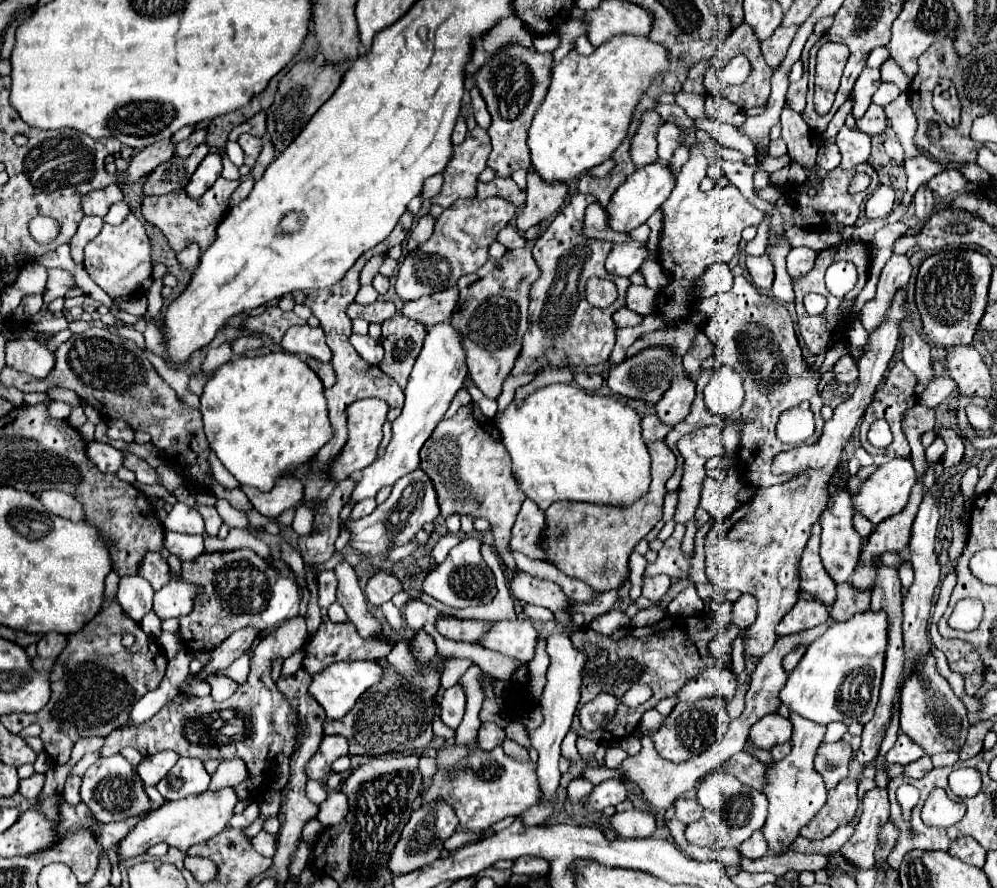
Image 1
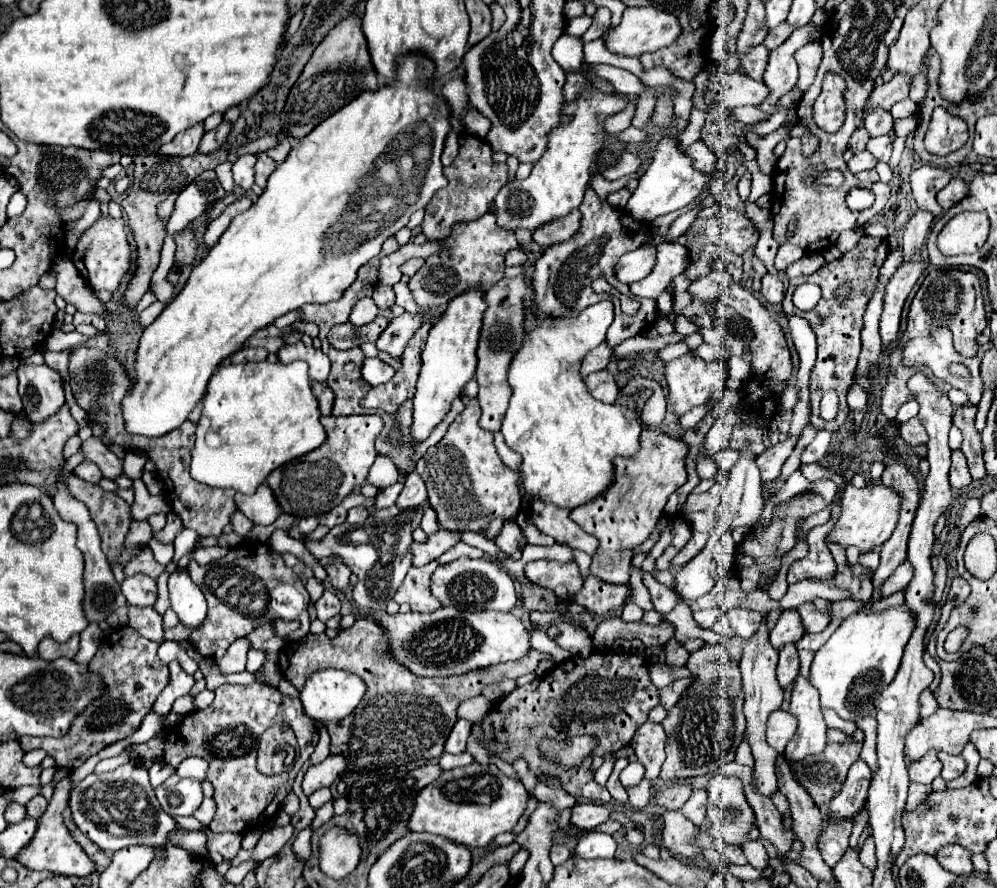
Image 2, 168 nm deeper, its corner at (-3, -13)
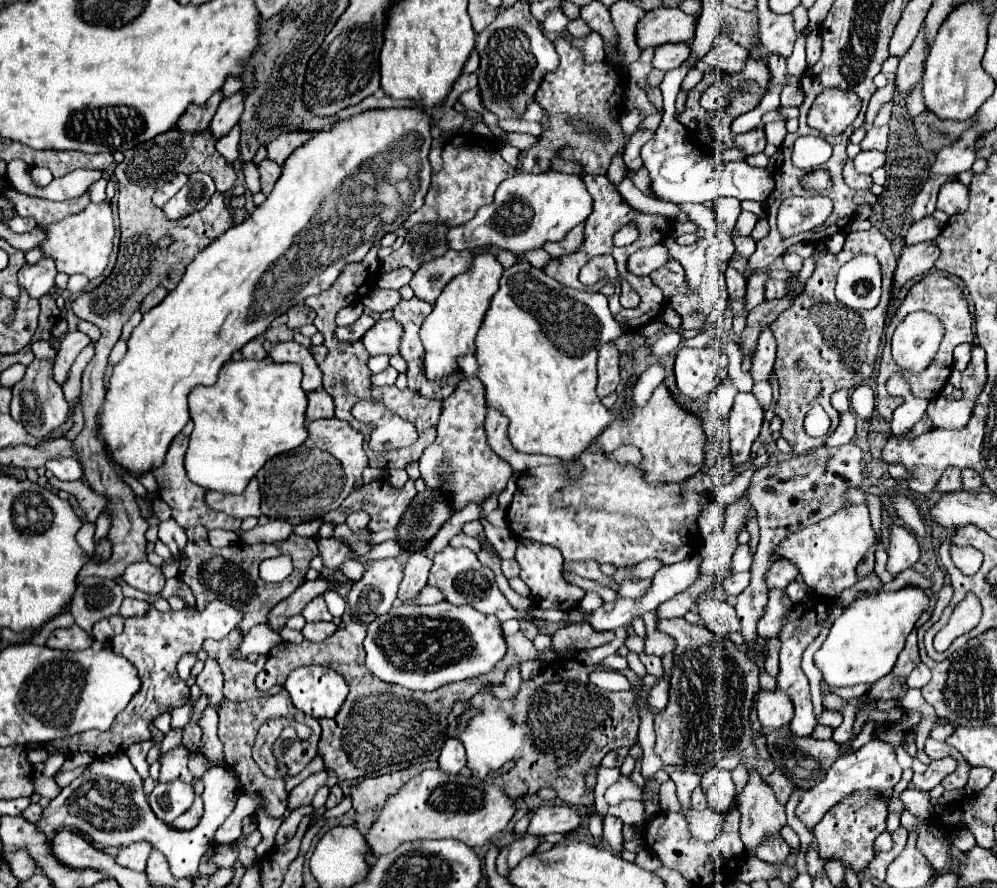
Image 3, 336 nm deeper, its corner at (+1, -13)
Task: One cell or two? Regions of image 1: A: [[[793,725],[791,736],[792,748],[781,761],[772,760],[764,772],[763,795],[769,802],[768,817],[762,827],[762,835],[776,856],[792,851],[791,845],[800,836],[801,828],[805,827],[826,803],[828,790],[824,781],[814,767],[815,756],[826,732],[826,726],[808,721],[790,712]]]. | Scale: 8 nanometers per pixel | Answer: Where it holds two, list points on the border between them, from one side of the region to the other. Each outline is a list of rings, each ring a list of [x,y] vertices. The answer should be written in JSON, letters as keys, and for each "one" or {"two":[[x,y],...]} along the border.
{"A":"one"}

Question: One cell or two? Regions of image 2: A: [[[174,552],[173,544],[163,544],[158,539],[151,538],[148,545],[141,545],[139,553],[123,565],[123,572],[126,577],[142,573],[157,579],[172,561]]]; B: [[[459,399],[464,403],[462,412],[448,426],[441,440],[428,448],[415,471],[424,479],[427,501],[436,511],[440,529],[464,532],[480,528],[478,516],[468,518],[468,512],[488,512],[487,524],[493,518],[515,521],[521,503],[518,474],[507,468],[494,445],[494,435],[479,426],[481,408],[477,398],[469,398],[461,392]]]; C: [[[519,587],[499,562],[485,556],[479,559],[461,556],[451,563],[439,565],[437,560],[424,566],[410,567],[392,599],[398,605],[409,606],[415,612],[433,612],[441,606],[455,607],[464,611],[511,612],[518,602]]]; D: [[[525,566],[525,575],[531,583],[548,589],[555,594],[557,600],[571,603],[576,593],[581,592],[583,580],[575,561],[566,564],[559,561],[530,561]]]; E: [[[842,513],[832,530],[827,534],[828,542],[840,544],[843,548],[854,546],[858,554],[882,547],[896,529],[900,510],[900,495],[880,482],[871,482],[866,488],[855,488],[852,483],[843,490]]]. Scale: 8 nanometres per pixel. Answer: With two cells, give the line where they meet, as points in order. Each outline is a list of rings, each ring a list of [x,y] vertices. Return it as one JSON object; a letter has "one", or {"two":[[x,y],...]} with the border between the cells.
{"A":{"two":[[149,544],[153,557],[164,567]]},"B":"one","C":{"two":[[439,565],[429,577],[429,588],[442,605]]},"D":"one","E":"one"}

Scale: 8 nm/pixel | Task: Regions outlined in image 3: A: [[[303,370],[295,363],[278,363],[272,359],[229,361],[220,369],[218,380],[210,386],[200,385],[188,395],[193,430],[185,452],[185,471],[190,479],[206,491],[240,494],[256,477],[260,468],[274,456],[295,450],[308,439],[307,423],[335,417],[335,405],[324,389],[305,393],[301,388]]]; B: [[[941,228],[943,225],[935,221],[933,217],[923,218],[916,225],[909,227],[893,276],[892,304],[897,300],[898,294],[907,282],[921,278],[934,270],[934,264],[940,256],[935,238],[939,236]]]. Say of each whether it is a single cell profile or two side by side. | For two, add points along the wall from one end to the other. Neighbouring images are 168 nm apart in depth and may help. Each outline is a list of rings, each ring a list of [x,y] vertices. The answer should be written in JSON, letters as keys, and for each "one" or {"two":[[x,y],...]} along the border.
{"A":{"two":[[306,393],[305,420],[307,422]]},"B":{"two":[[934,241],[919,241],[904,247]]}}

